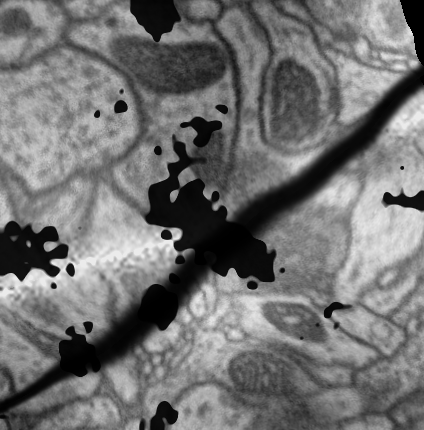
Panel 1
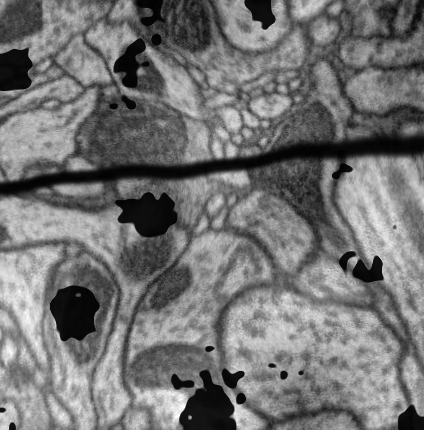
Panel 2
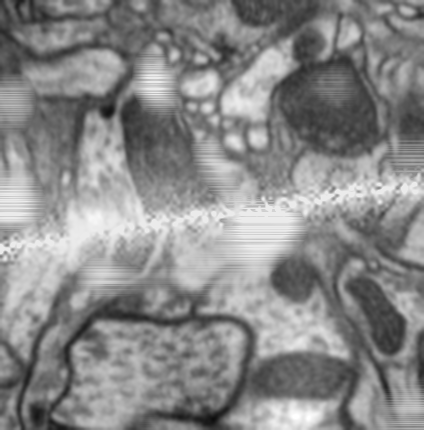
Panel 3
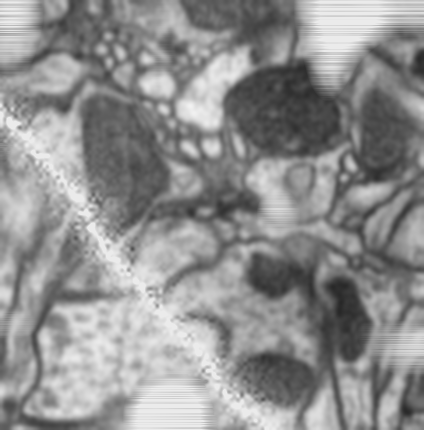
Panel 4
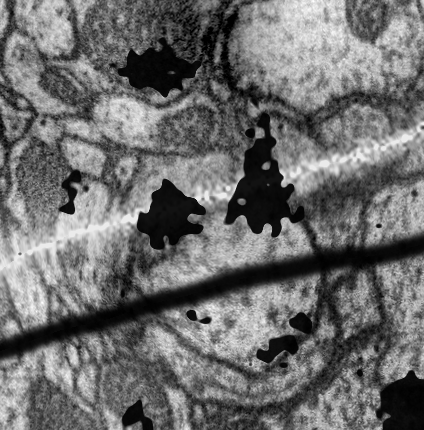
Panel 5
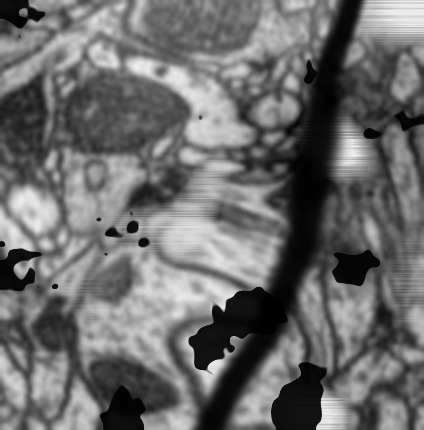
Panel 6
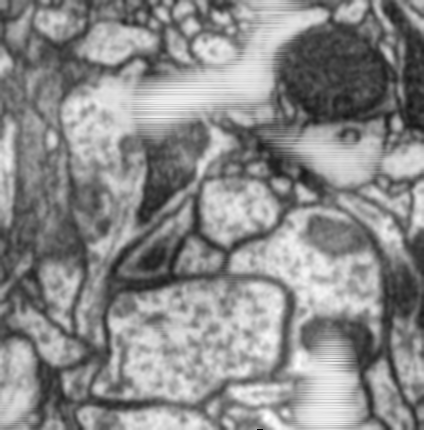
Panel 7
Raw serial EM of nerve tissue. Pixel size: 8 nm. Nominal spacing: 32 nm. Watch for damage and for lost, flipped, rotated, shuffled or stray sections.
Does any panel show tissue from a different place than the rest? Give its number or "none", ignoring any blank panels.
5

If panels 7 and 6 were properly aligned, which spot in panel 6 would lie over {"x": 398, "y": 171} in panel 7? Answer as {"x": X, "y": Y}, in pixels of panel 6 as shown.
{"x": 49, "y": 228}

